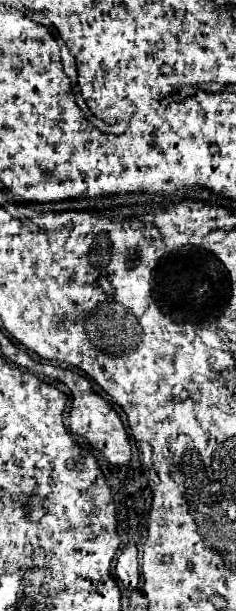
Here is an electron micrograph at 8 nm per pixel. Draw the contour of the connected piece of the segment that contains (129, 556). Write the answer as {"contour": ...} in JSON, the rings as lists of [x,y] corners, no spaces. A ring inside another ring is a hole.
{"contour":[[[124,548],[122,554],[116,560],[116,576],[118,580],[126,586],[126,588],[134,588],[138,586],[138,576],[140,576],[140,568],[138,568],[138,558],[136,558],[138,550],[134,548]]]}

